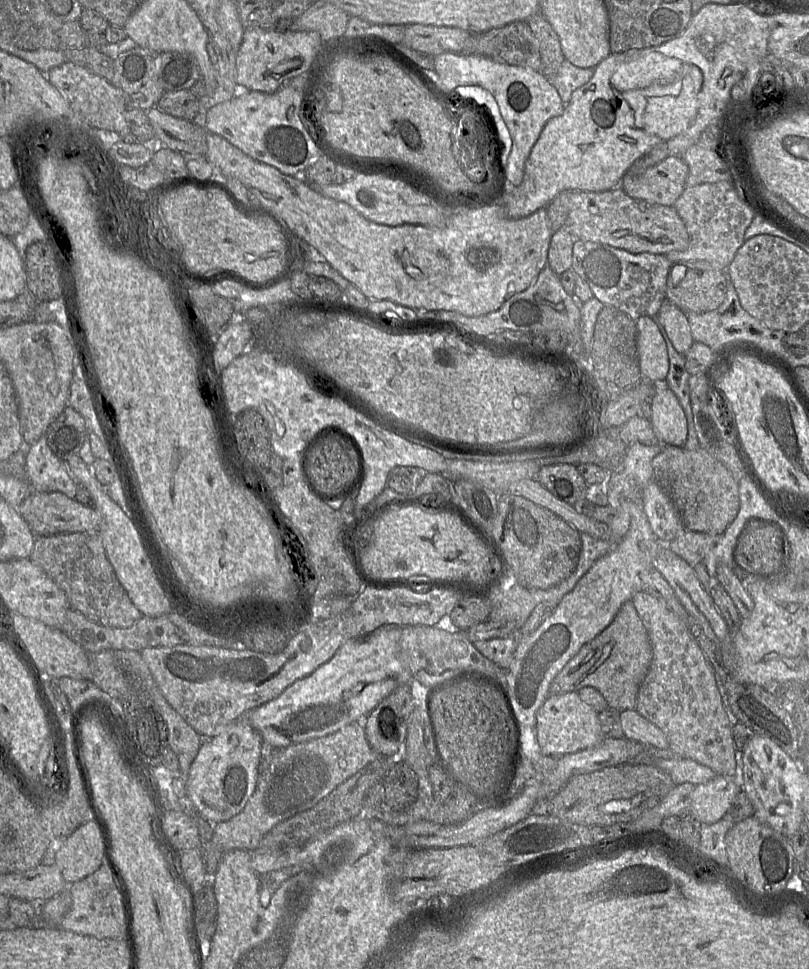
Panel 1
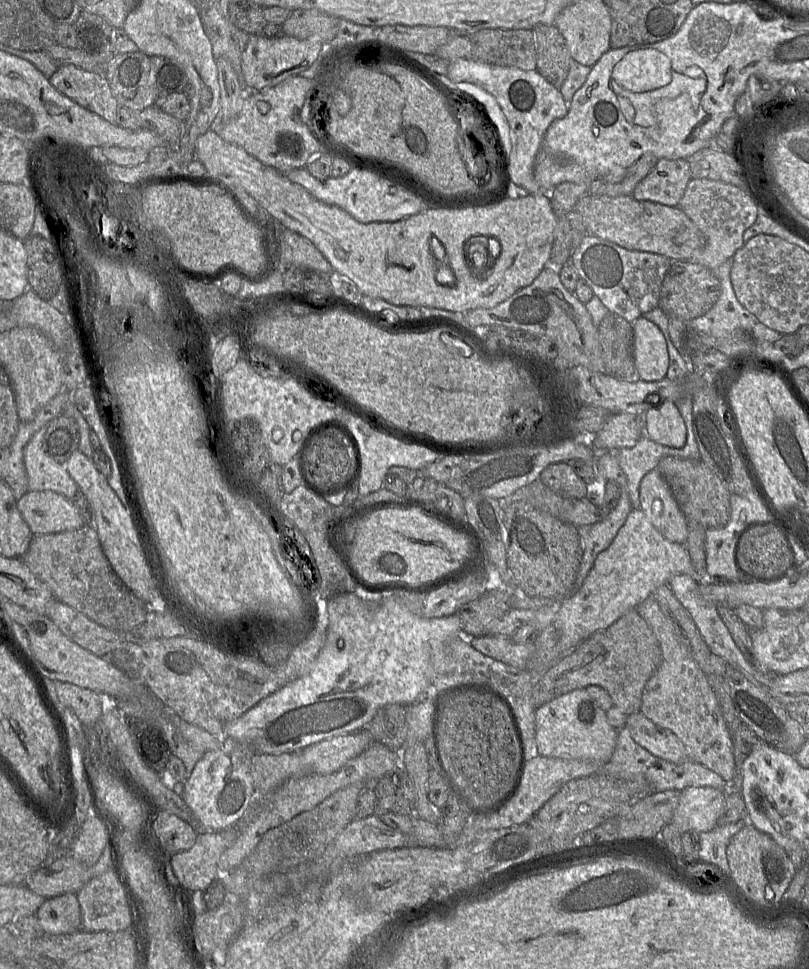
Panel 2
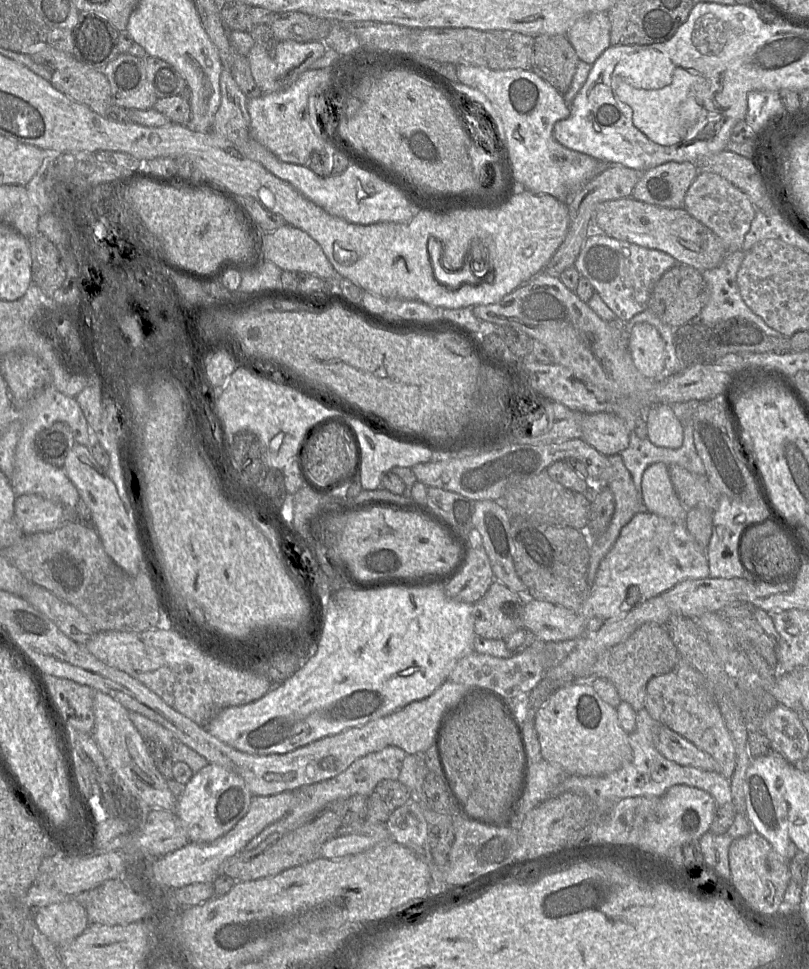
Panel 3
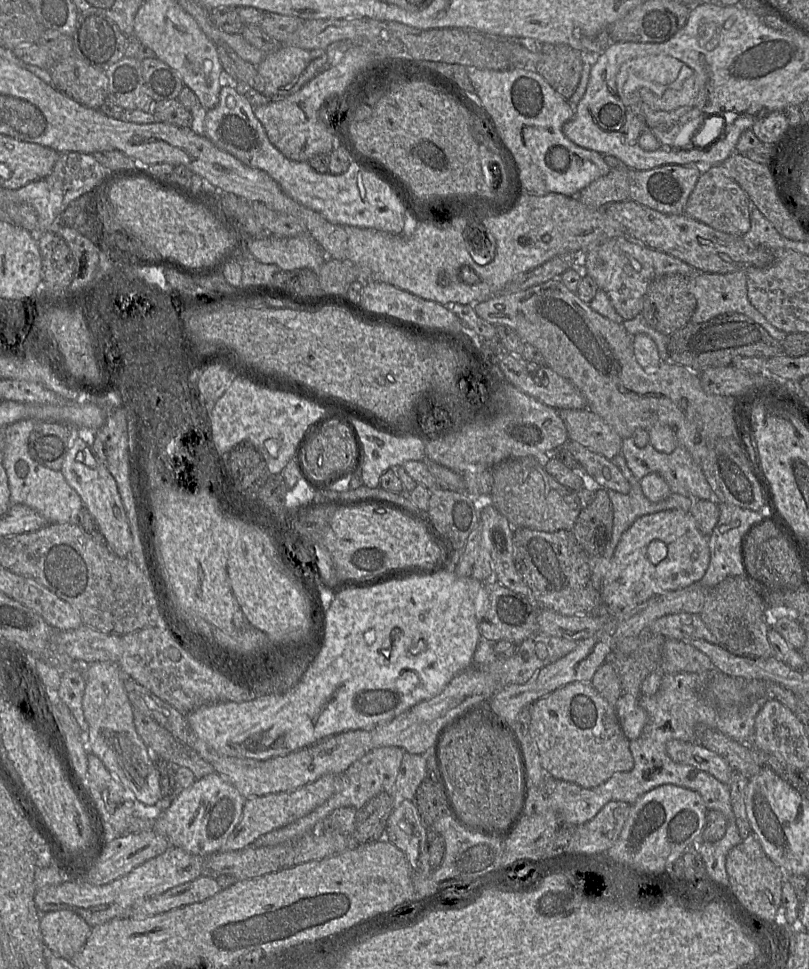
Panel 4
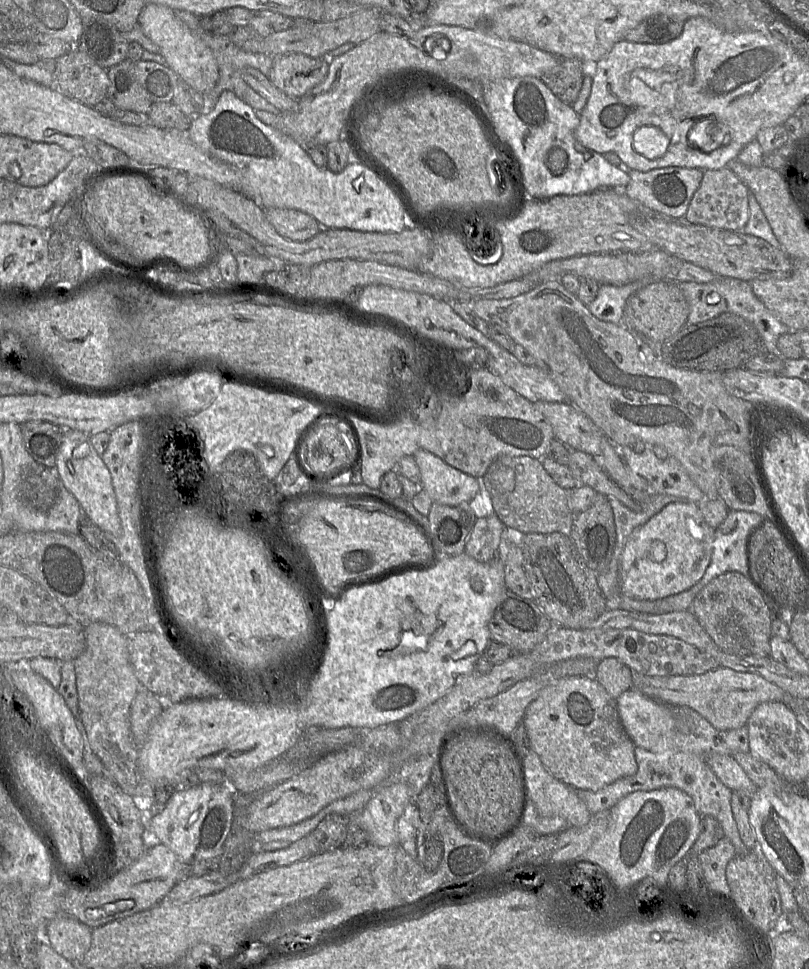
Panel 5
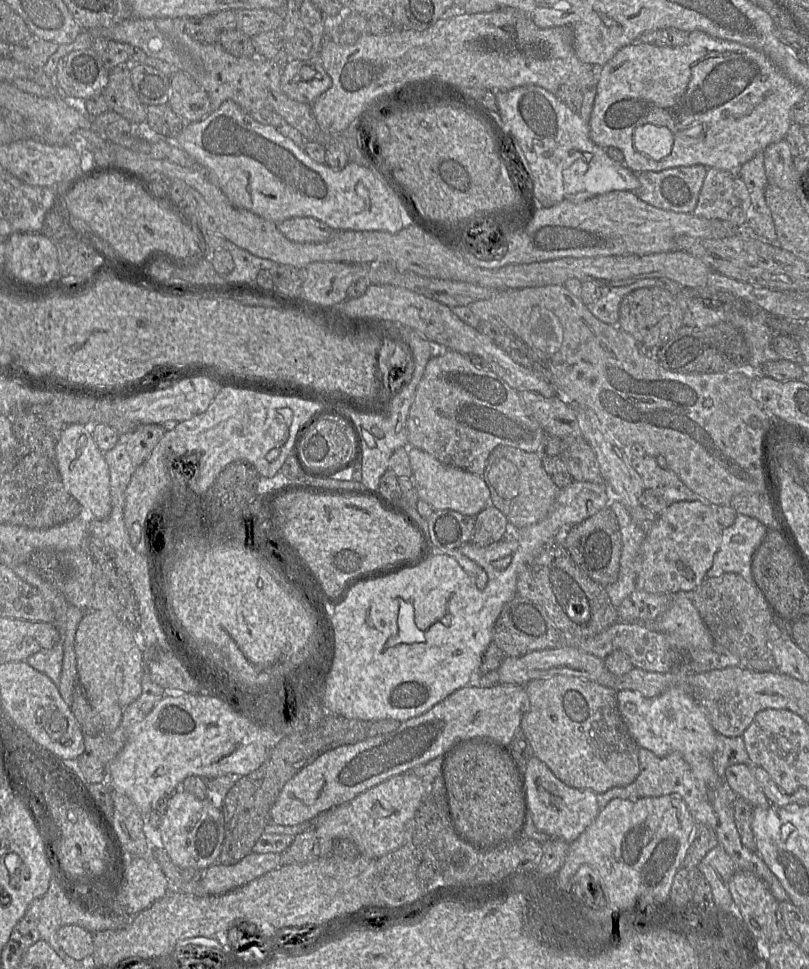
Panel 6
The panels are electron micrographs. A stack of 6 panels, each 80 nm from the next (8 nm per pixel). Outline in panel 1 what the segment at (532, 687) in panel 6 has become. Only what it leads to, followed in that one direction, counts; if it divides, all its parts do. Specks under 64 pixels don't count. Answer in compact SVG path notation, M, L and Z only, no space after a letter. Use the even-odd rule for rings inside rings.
M578 692L549 695L537 712L536 739L544 756L560 757L589 749L601 743L605 737L598 712L582 701Z

